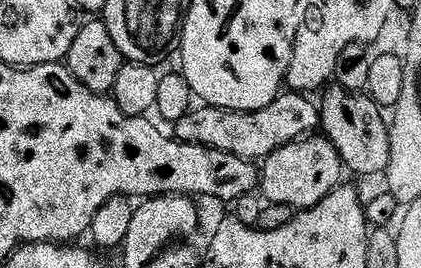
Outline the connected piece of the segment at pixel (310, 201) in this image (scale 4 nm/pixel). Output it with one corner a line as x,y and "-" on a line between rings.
310,135
300,141
292,141
287,147
279,147
265,158
259,169
259,193
270,205
286,205
295,211
315,207
331,191
342,184
341,156
328,139

